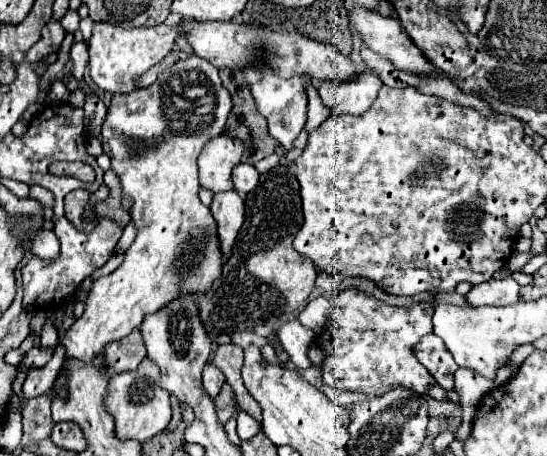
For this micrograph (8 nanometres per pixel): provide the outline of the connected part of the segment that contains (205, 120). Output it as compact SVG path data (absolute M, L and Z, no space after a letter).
M174 63L158 73L154 85L136 89L130 93L114 95L108 109L108 117L102 125L102 141L110 149L112 169L118 173L122 193L134 199L132 221L138 227L138 235L124 255L124 263L110 275L94 281L86 309L62 337L60 345L66 349L66 359L78 359L84 363L94 361L108 343L120 341L132 329L136 329L144 315L156 313L176 295L198 293L204 295L216 277L222 273L220 245L216 243L216 221L206 205L198 199L198 165L196 159L204 145L224 131L232 99L222 87L218 69L210 63Z

